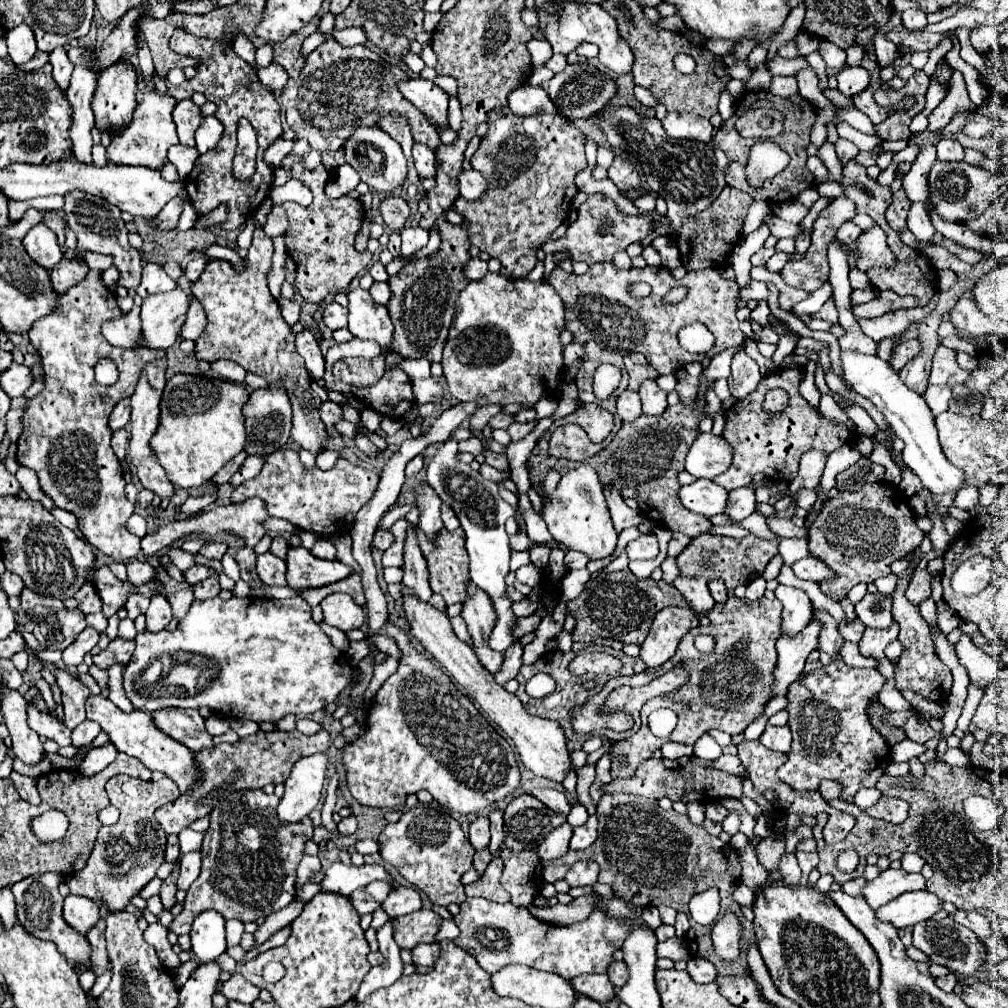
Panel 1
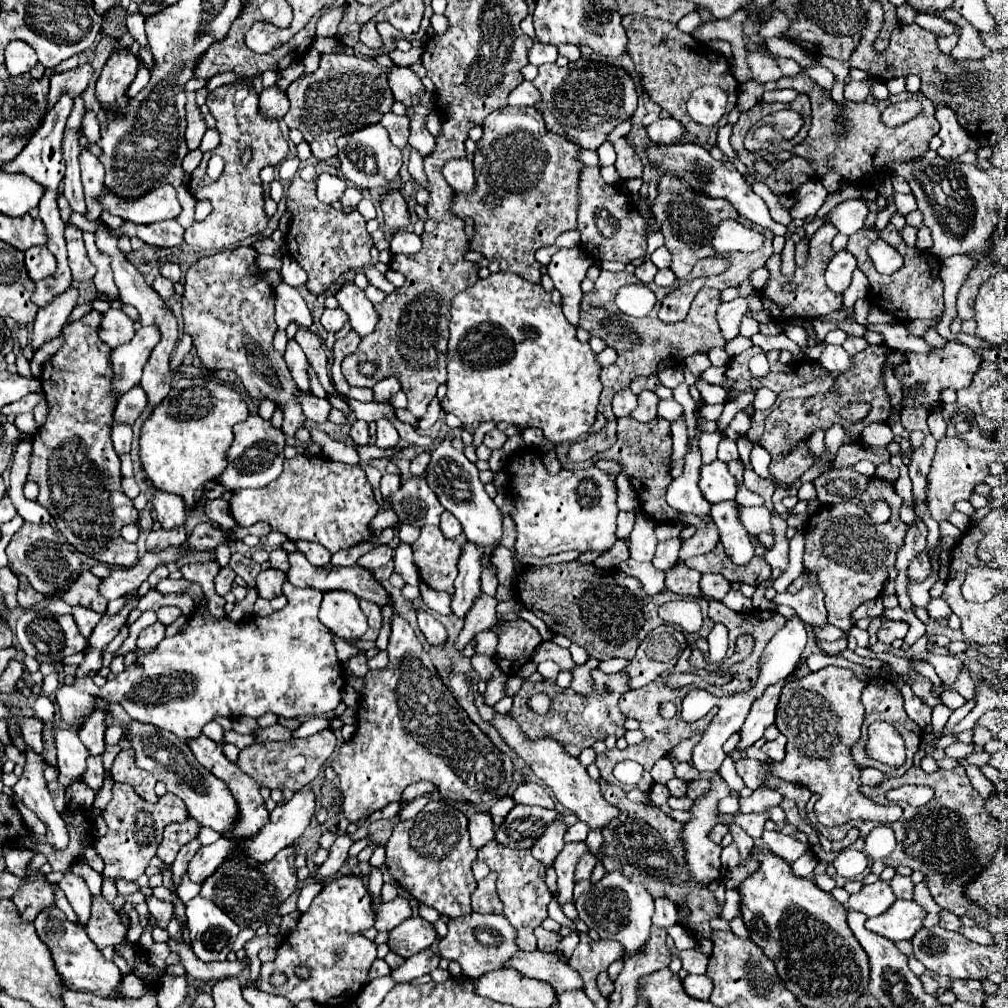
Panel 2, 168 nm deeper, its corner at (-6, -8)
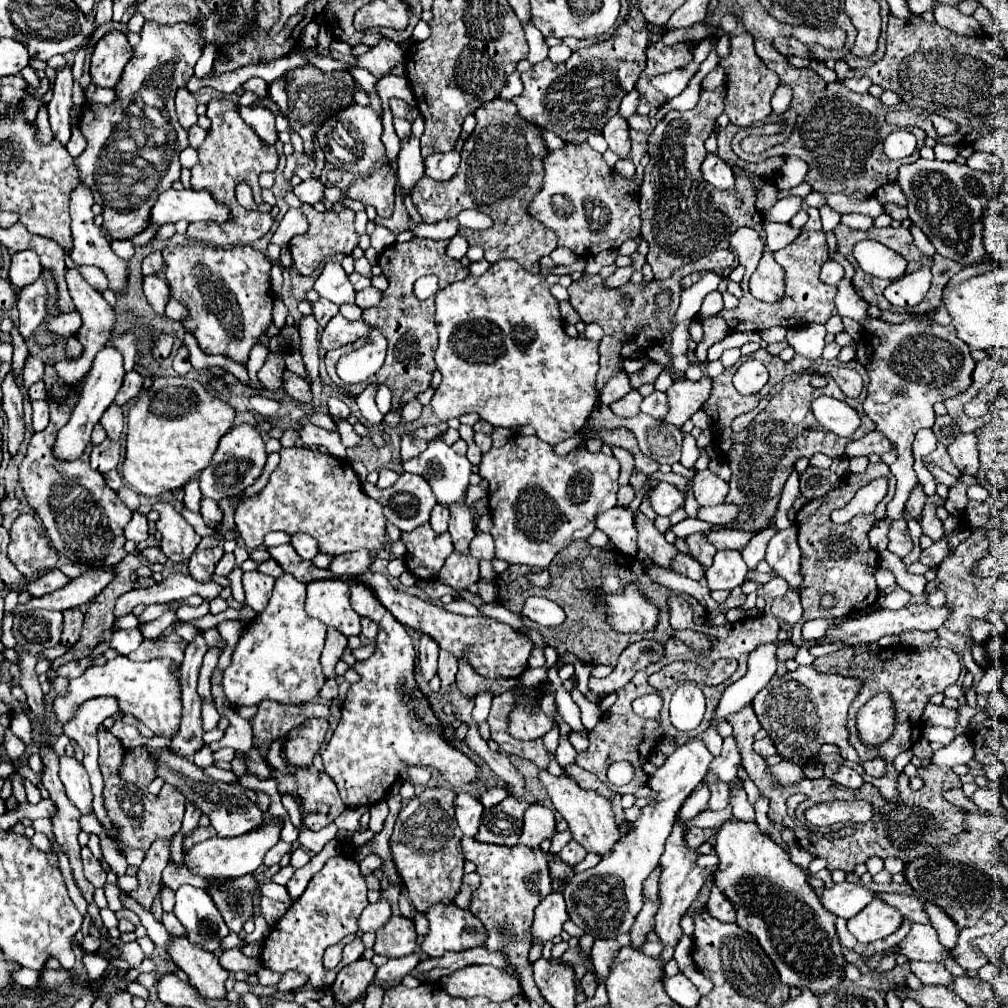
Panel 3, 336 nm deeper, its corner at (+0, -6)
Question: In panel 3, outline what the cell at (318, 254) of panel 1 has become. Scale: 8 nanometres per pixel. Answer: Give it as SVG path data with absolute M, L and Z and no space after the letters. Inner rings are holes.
M302 205L302 211L310 223L310 229L308 229L308 233L298 235L290 241L294 267L300 271L300 275L312 275L324 263L324 259L328 259L330 255L336 255L336 253L348 255L358 245L358 235L354 229L354 211L326 209L324 213L316 213L312 209L312 205Z

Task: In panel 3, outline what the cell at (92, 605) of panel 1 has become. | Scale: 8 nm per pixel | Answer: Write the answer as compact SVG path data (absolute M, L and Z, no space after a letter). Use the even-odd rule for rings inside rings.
M68 609L64 611L64 631L62 631L62 645L74 645L80 637L80 629L82 629L82 621L84 621L84 613L80 609Z

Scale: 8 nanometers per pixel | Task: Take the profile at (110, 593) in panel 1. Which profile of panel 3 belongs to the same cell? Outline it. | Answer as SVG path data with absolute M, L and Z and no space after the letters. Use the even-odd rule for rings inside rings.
M50 569L50 571L46 571L44 575L28 581L26 591L28 591L32 597L40 597L40 595L44 595L44 593L52 593L52 591L60 589L60 585L66 585L68 581L70 581L70 579L68 579L62 571Z

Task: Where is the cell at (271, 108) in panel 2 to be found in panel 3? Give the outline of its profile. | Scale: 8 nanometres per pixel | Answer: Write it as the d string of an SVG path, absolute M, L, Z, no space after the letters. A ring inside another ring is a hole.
M240 107L240 117L252 125L256 135L260 137L262 145L274 145L278 139L276 127L274 127L274 115L266 107Z

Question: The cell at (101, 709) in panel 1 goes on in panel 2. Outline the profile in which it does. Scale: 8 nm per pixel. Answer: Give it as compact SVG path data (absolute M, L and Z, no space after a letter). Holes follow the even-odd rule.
M132 721L124 727L124 737L132 743L136 765L152 773L156 781L162 781L170 793L176 793L186 803L190 817L194 817L204 827L212 827L218 833L224 833L234 825L234 819L238 815L234 797L216 775L212 775L206 767L198 763L186 741L170 735L170 731L162 731L154 725L138 721Z

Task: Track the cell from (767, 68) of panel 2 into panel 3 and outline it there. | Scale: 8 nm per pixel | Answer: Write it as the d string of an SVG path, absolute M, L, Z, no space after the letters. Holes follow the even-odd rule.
M716 67L712 73L706 75L706 79L702 81L702 89L717 89L720 85L726 83L726 73L724 69Z

